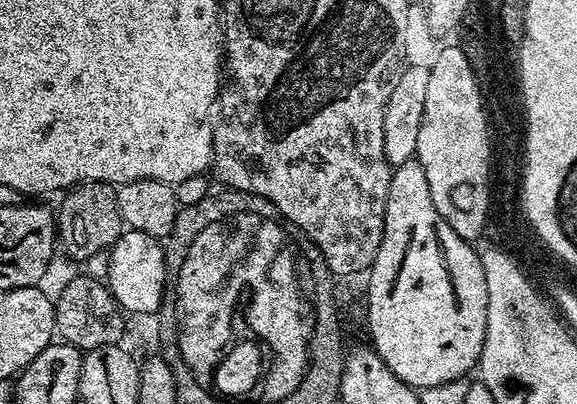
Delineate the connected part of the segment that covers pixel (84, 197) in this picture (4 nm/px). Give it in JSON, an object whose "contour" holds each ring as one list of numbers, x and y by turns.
{"contour":[[91,182,78,184,60,197,59,208,59,244,73,260,89,260,112,248,114,242,121,237,123,225,119,214,117,190,112,184]]}

